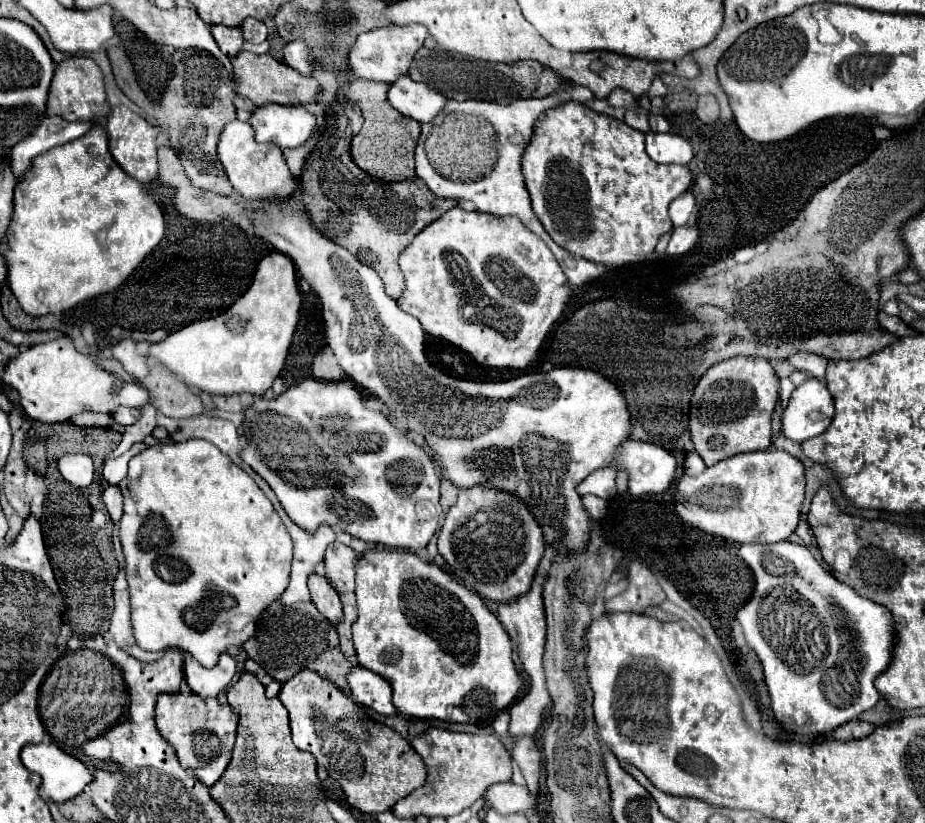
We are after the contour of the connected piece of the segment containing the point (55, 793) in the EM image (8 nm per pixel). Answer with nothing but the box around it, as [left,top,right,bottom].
[21,743,93,803]

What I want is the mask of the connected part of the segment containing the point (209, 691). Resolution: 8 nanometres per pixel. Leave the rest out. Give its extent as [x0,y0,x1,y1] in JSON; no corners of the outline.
[185,653,237,697]

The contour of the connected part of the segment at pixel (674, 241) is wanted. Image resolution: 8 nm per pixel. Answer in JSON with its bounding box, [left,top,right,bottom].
[667,227,697,255]

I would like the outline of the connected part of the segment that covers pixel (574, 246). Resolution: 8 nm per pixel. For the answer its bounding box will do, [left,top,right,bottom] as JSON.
[521,101,691,265]

